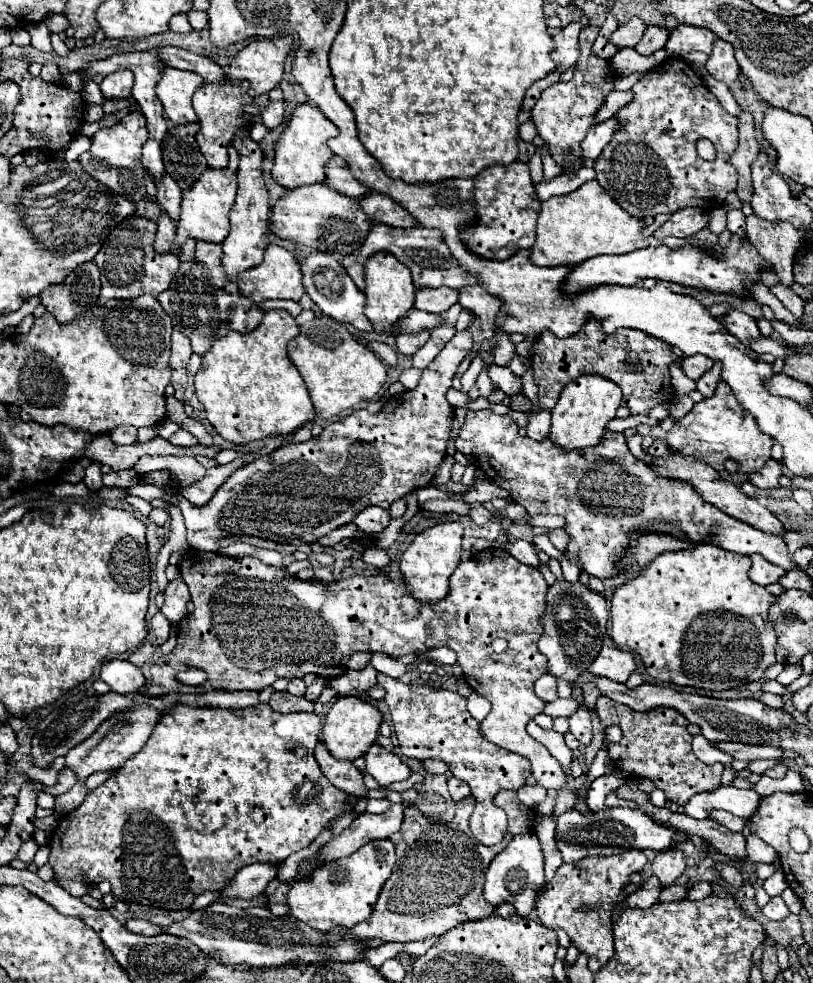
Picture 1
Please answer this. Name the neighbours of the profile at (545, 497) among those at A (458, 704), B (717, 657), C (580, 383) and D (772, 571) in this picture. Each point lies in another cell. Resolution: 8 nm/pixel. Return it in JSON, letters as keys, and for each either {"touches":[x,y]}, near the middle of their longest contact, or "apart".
{"A":"apart","B":{"touches":[723,548]},"C":{"touches":[575,449]},"D":{"touches":[768,561]}}

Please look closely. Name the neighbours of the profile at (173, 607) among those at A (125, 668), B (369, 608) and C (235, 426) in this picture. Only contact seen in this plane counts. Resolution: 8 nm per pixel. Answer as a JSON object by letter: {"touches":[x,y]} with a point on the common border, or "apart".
{"A":"apart","B":{"touches":[186,584]},"C":"apart"}

